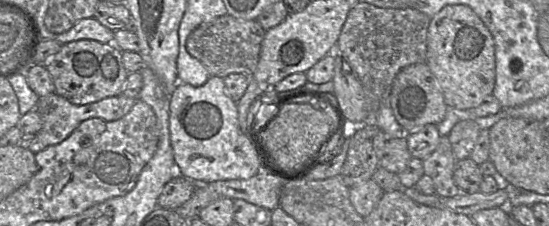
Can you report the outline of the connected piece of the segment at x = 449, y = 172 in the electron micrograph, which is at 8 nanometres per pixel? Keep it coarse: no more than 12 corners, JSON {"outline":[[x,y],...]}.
{"outline":[[448,137],[422,161],[441,198],[468,194],[453,180],[457,161]]}

